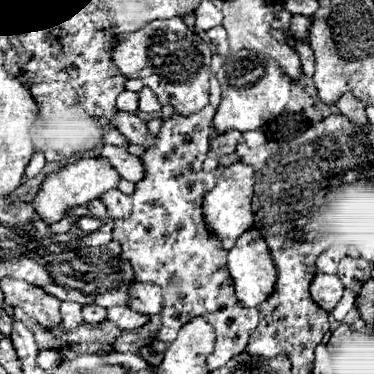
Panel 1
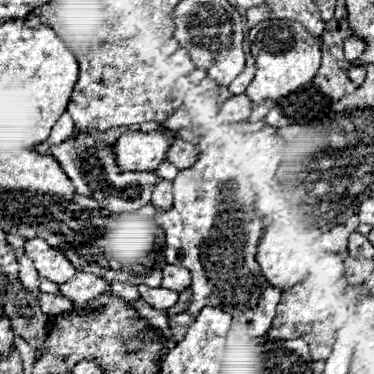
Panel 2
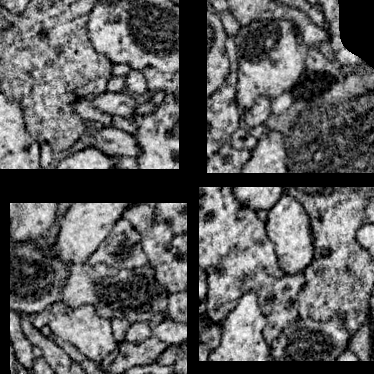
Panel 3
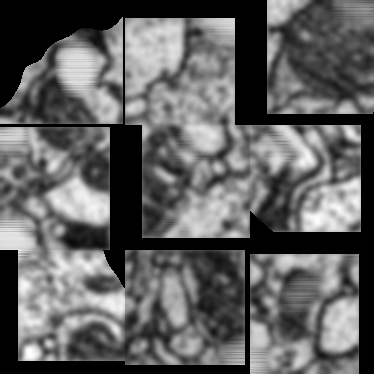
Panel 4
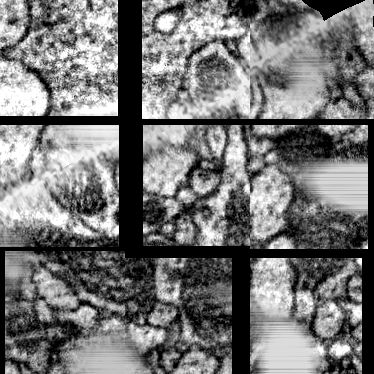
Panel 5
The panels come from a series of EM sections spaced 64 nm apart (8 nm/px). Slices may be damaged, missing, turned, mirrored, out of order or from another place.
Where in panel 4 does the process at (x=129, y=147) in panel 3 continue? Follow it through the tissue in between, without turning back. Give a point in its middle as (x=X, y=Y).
(x=238, y=157)

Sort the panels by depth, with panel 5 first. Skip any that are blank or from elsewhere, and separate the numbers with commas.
5, 2, 4, 1, 3

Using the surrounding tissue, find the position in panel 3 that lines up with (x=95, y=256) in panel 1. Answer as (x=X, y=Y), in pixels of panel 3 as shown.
(x=136, y=276)

